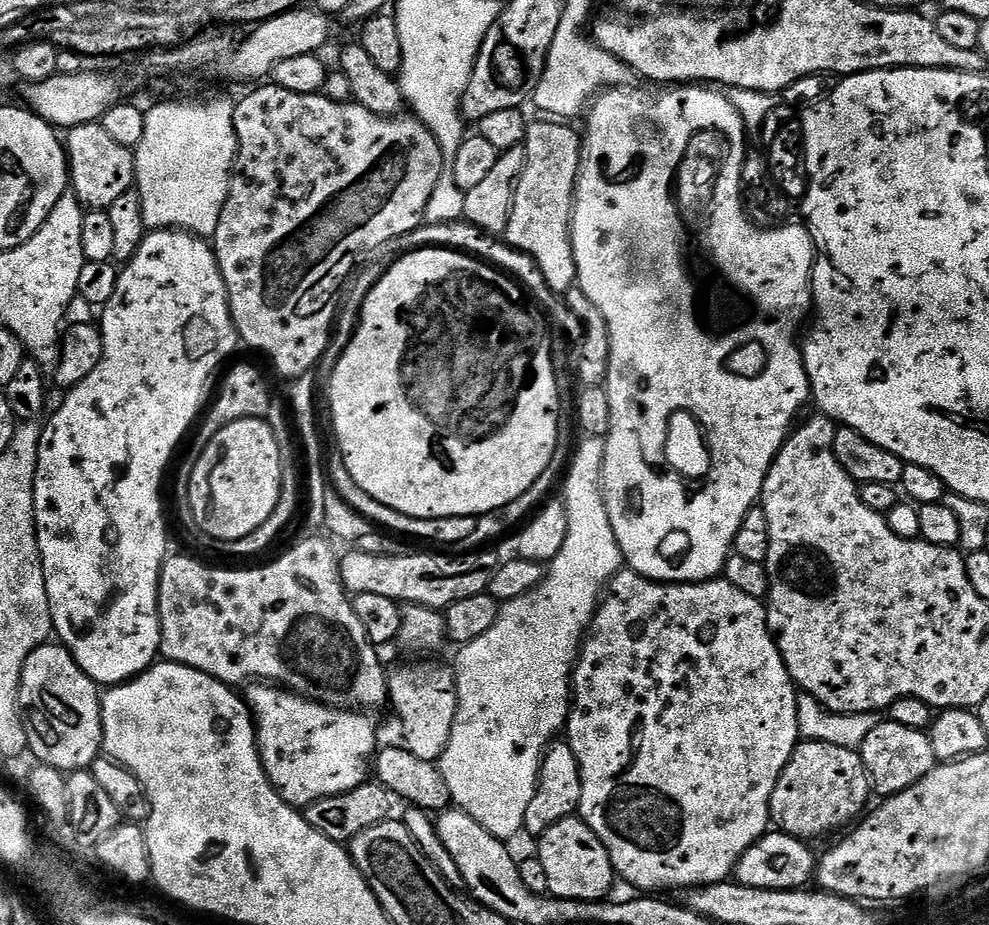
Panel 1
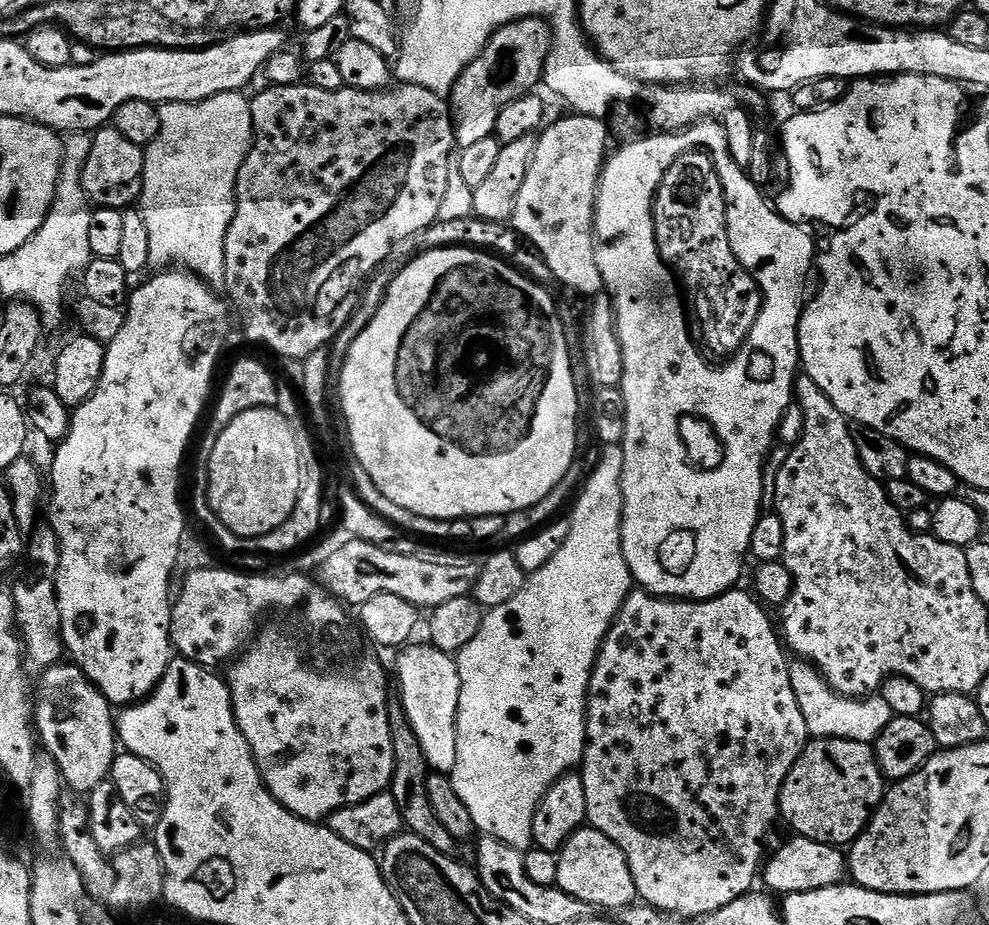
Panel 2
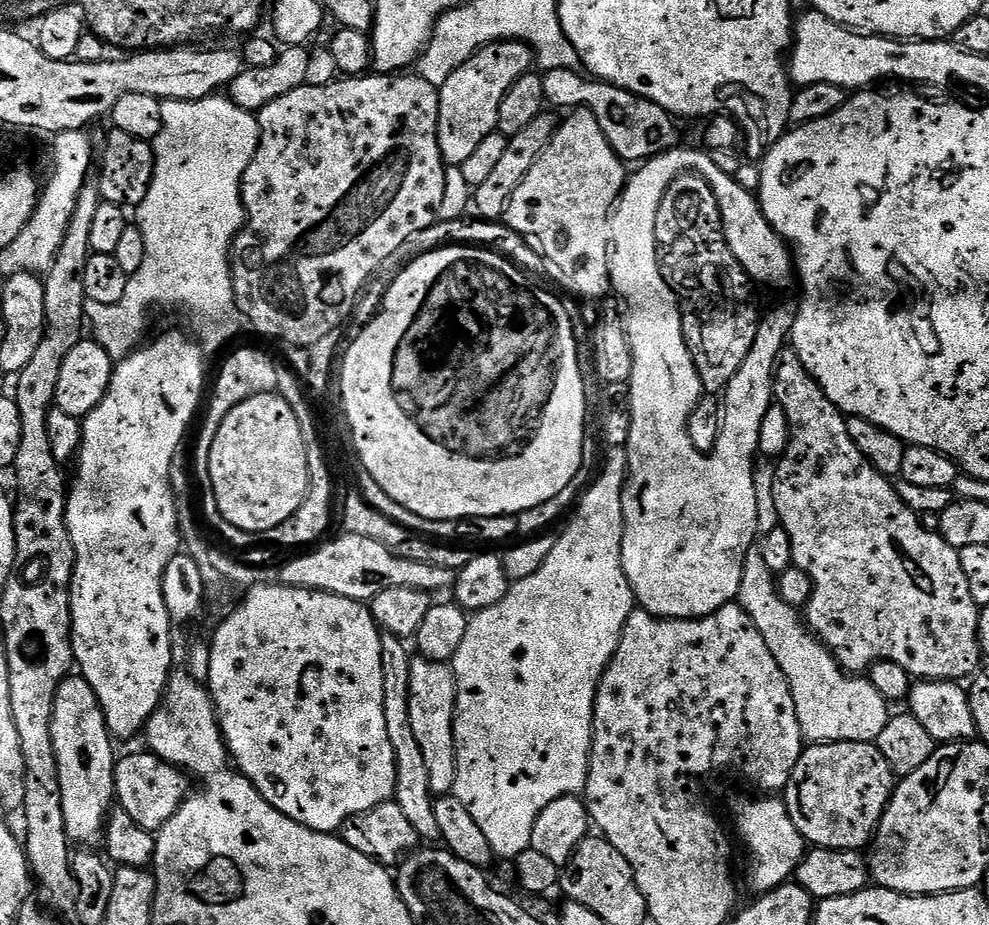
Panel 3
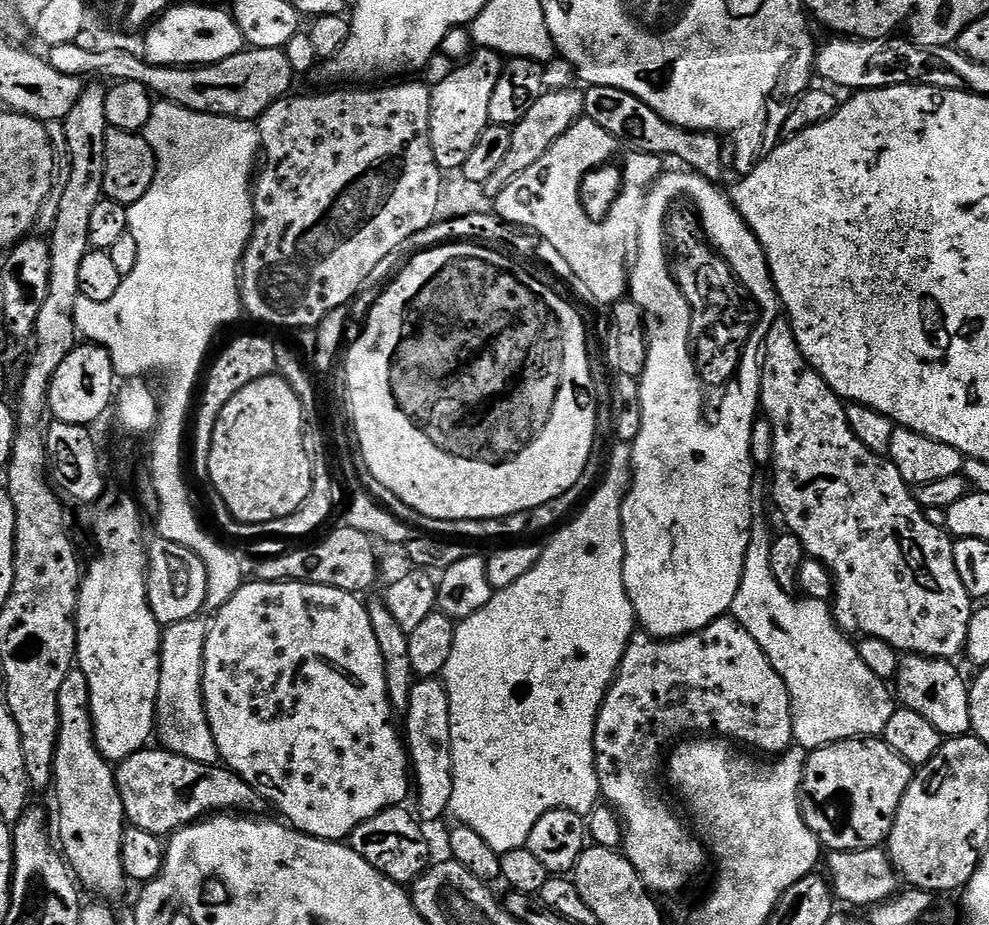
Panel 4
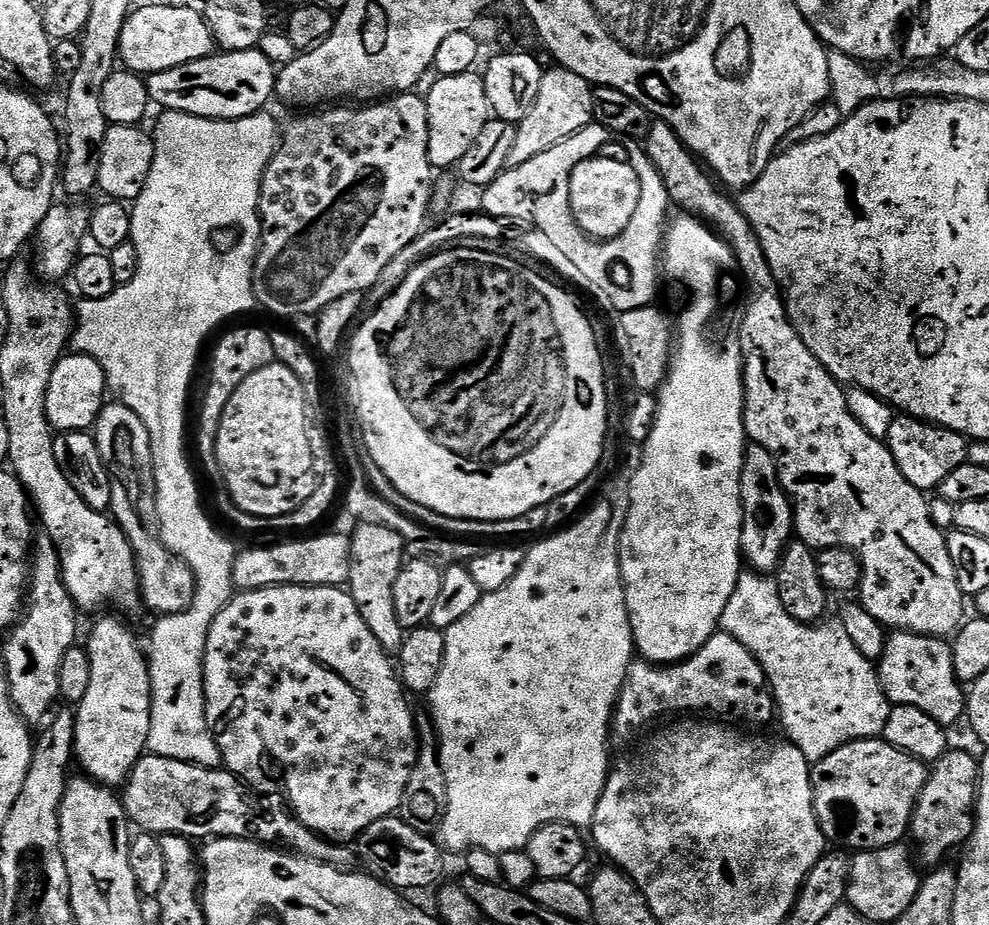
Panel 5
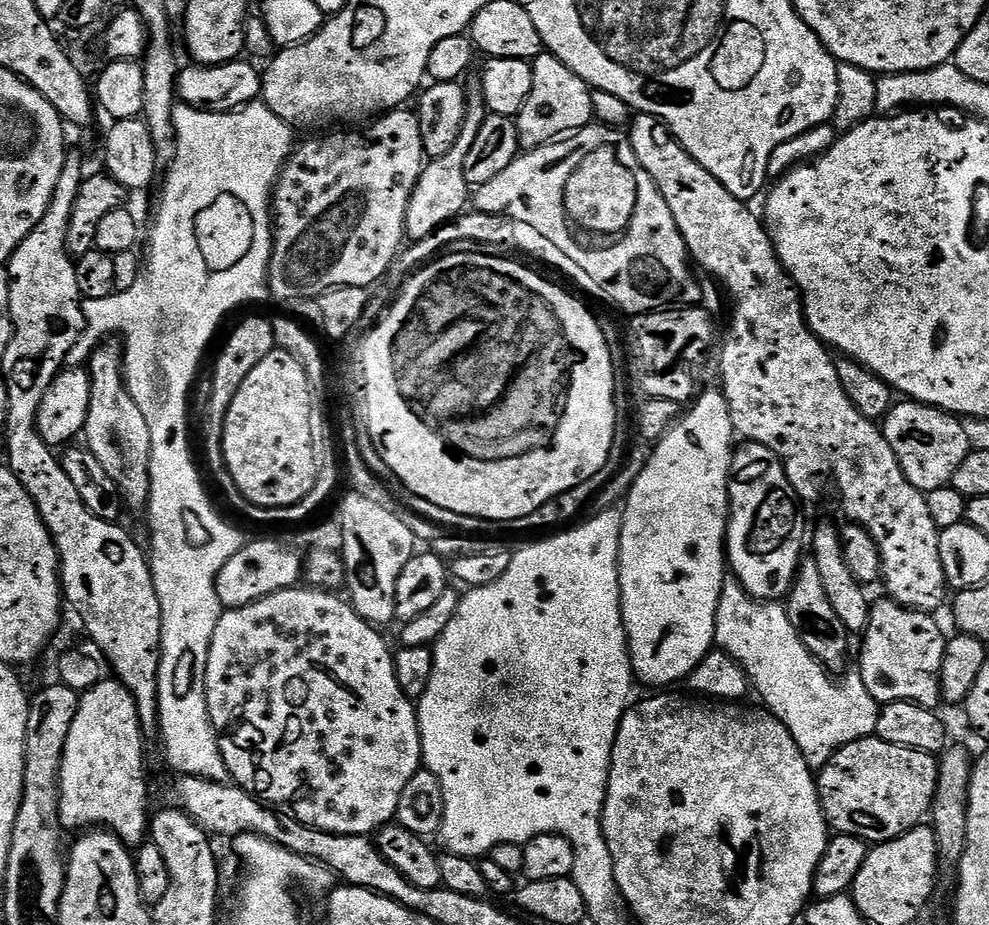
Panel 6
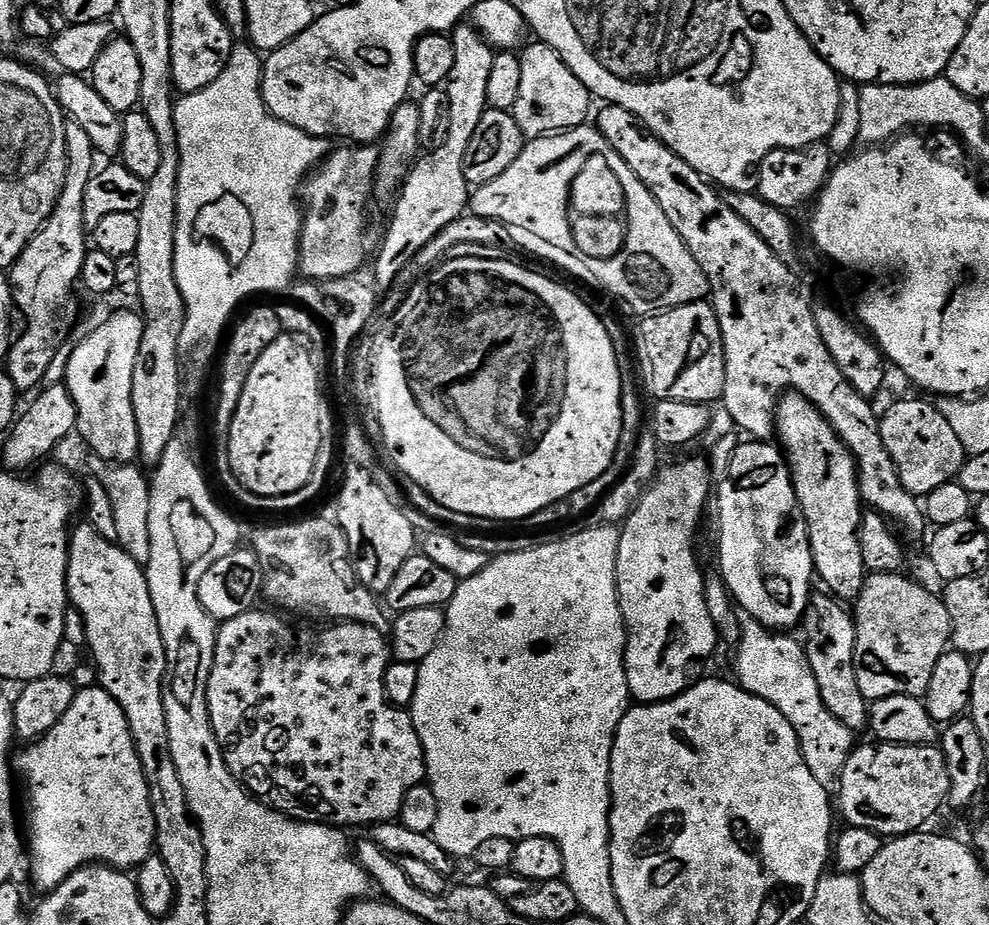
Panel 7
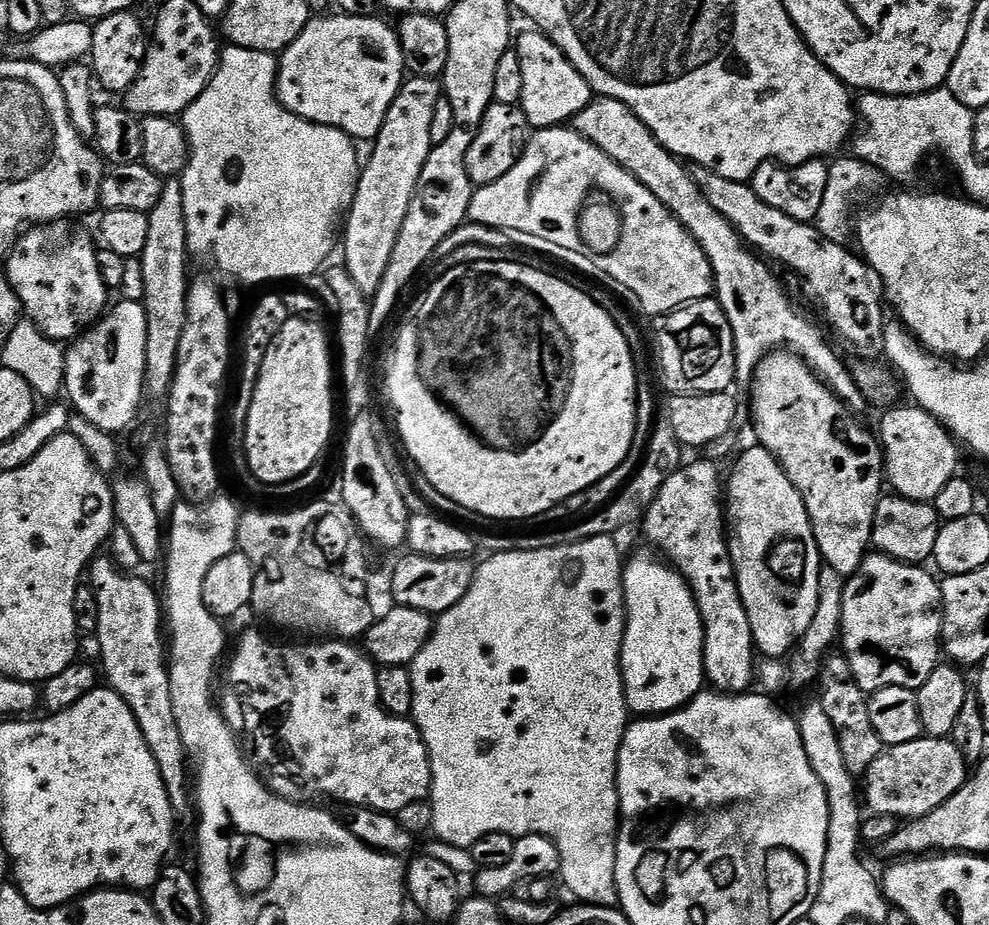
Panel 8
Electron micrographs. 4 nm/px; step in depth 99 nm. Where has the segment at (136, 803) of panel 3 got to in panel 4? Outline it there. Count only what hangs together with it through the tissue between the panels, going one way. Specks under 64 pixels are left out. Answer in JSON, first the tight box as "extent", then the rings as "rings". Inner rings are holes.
{"extent":[114,746,266,838],"rings":[[[149,746],[143,752],[130,754],[130,758],[115,765],[114,771],[127,823],[134,828],[150,830],[150,834],[161,838],[213,814],[229,810],[260,814],[266,808],[264,797],[227,767],[194,762],[160,746]]]}

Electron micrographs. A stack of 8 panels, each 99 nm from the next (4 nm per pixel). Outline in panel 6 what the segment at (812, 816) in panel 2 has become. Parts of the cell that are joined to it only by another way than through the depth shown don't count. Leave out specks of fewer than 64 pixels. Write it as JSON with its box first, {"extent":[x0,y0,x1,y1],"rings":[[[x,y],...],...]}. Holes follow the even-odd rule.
{"extent":[819,735,940,846],"rings":[[[877,735],[868,736],[864,740],[842,746],[842,750],[835,752],[819,769],[820,803],[824,805],[824,817],[839,835],[856,836],[872,846],[885,844],[887,840],[898,838],[912,828],[921,827],[923,820],[920,819],[923,816],[925,819],[932,811],[939,778],[940,766],[933,753],[894,746]]]}

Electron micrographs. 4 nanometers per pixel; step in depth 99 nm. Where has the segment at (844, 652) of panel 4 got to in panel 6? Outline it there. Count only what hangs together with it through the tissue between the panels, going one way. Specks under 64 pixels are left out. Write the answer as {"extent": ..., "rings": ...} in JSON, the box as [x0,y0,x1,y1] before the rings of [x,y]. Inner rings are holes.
{"extent":[715,578,881,770],"rings":[[[735,578],[725,579],[722,586],[722,598],[718,602],[716,615],[715,647],[739,662],[748,675],[749,685],[764,699],[763,707],[790,730],[794,742],[798,742],[798,750],[802,750],[802,758],[806,758],[813,770],[823,768],[835,752],[842,750],[842,746],[876,735],[881,705],[866,690],[866,682],[862,682],[859,671],[852,670],[841,675],[837,679],[840,681],[835,684],[828,669],[816,661],[814,654],[810,654],[794,630],[787,607],[776,602],[755,600]]]}

